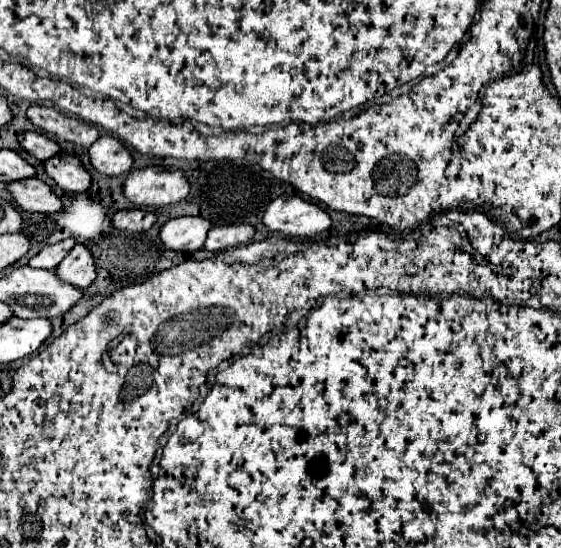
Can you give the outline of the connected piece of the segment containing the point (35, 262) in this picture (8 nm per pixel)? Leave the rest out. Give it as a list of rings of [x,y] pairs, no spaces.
[[[65,239],[55,245],[49,245],[49,247],[41,249],[35,257],[31,257],[29,265],[39,267],[39,269],[55,269],[61,263],[61,259],[73,249],[73,245],[75,245],[73,239]]]

